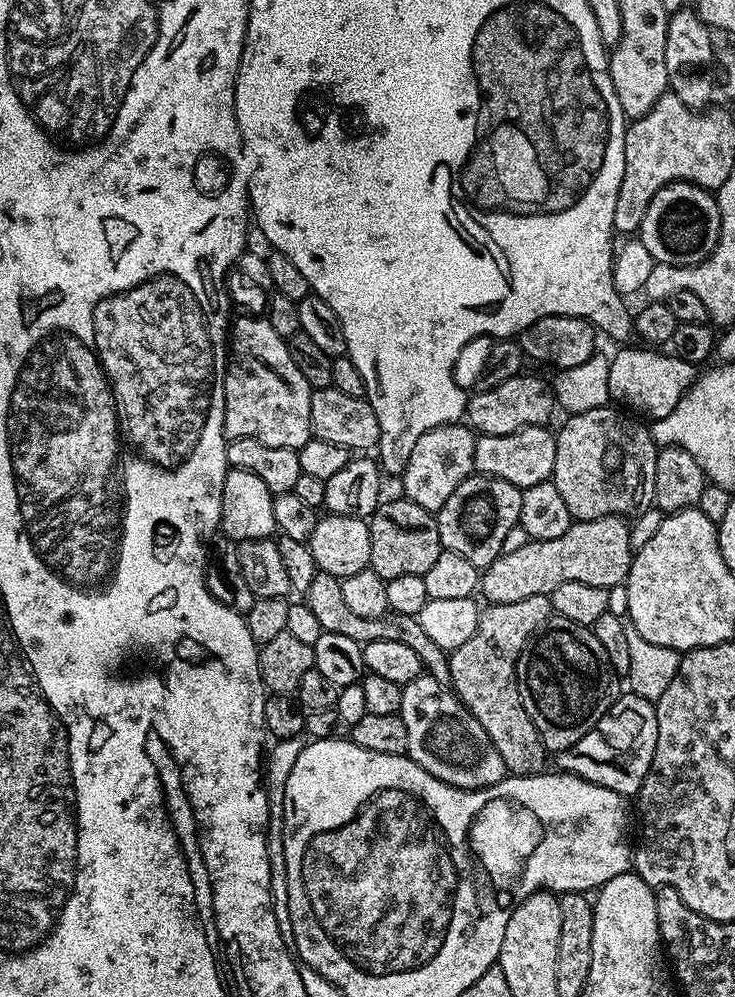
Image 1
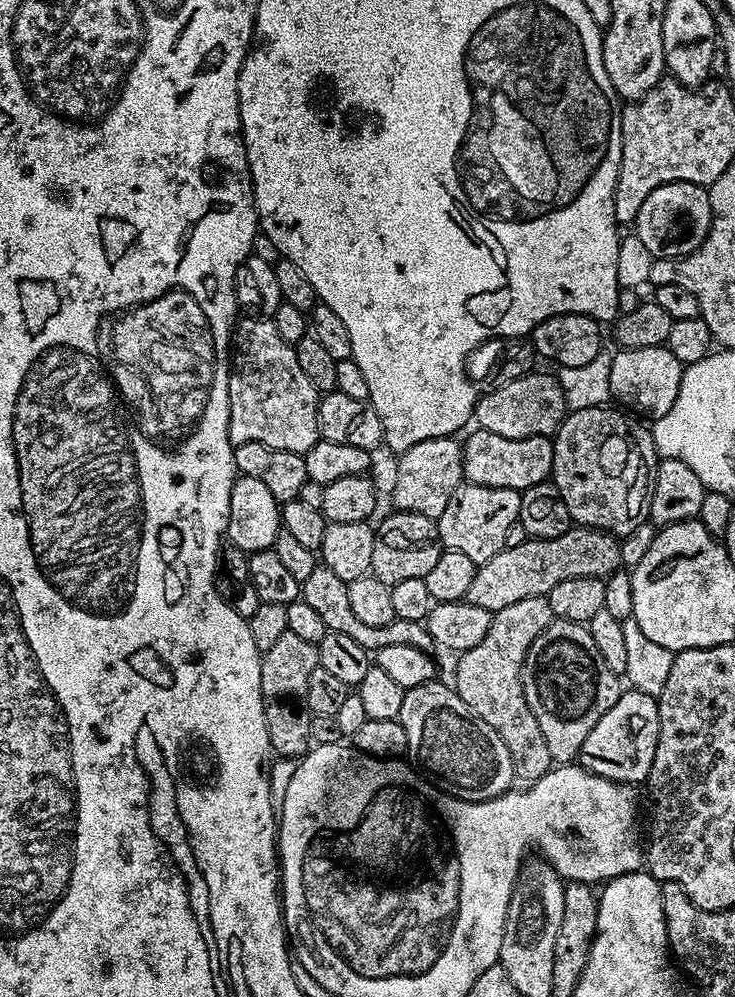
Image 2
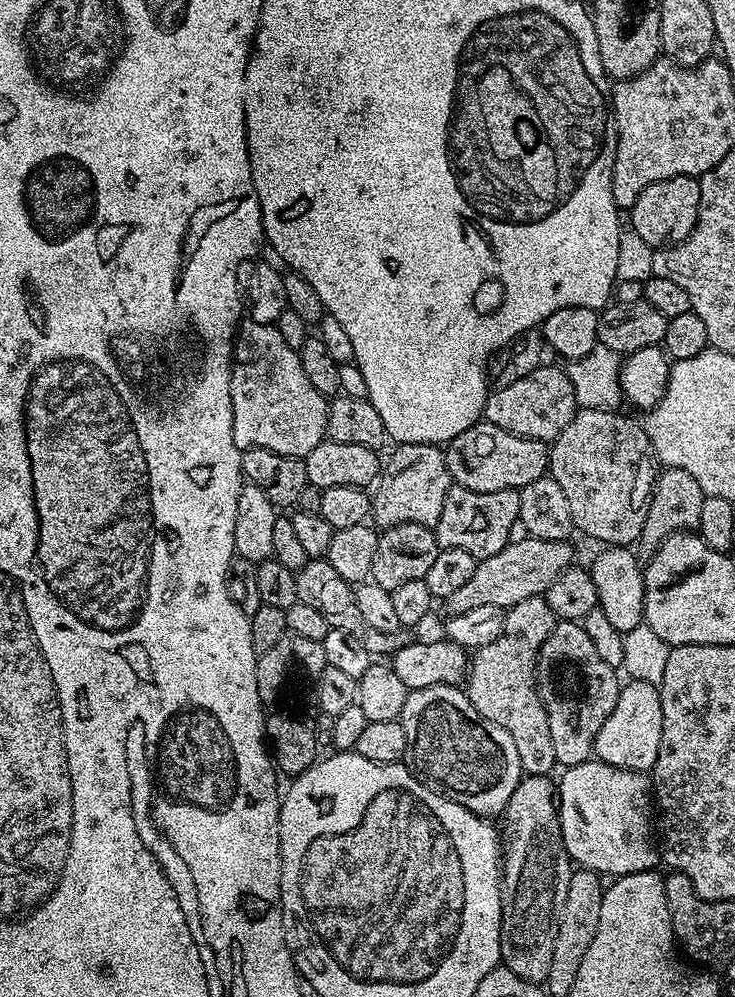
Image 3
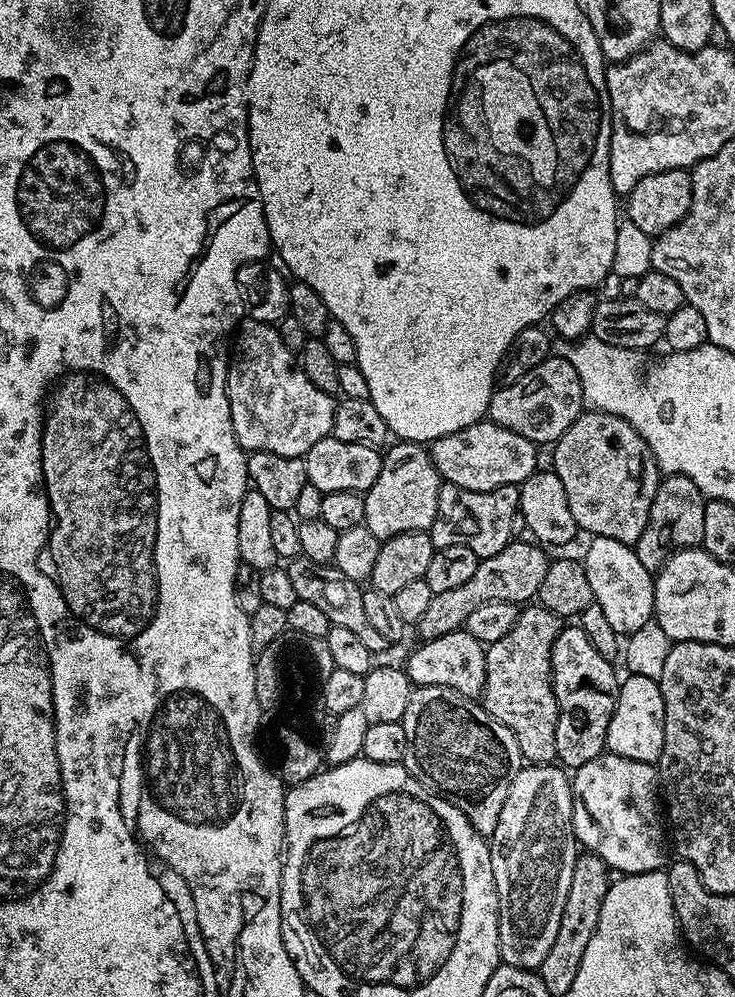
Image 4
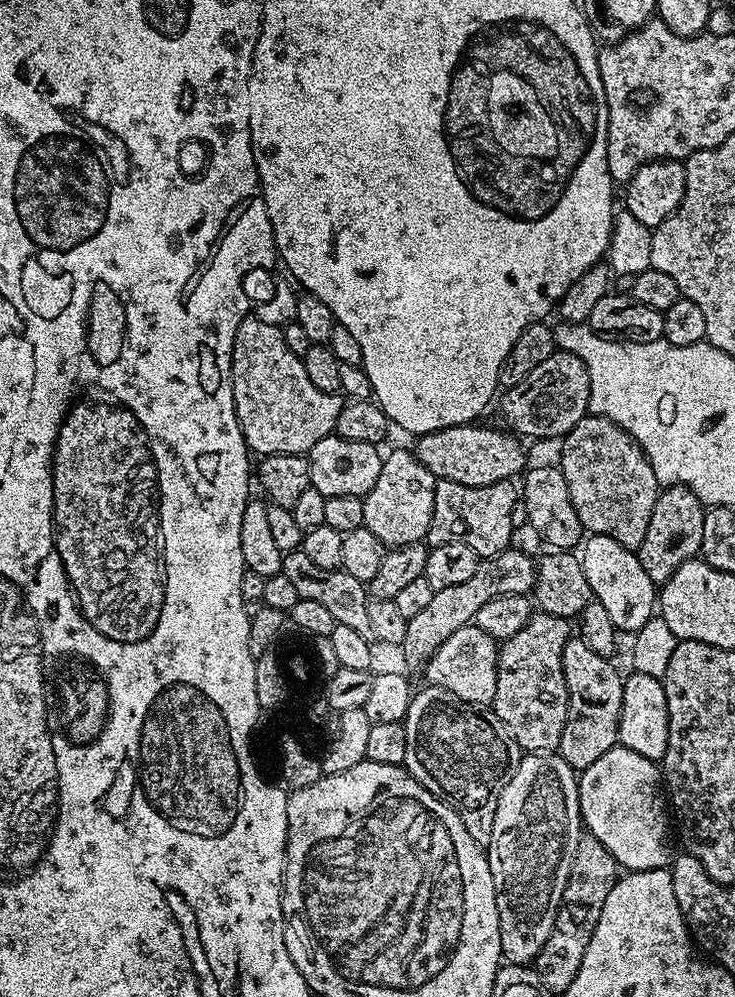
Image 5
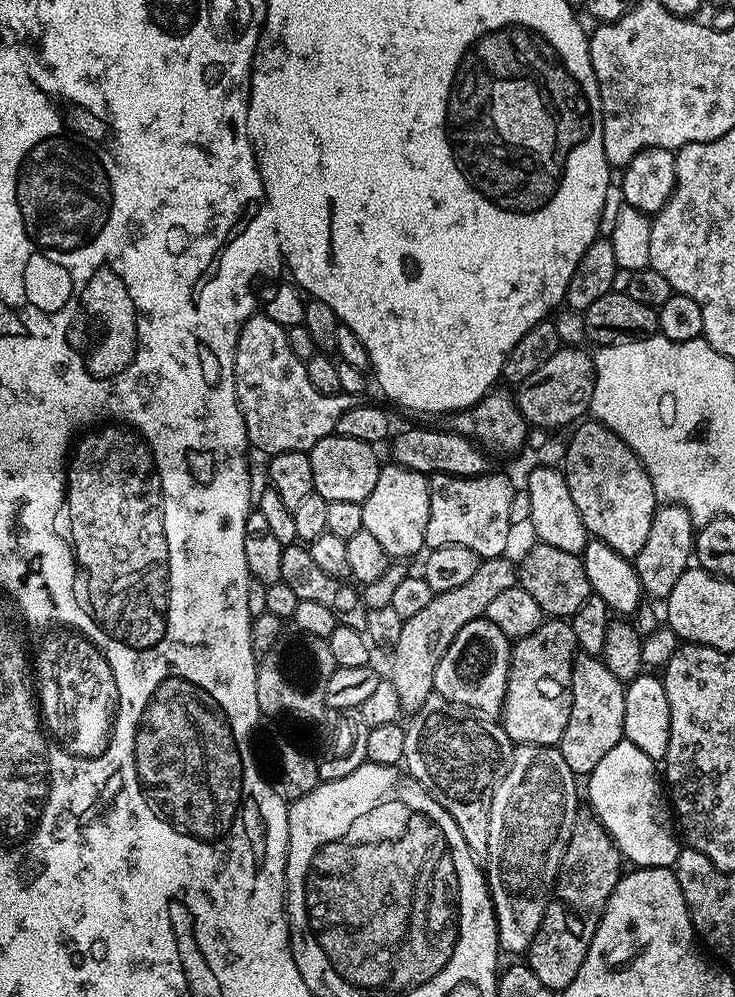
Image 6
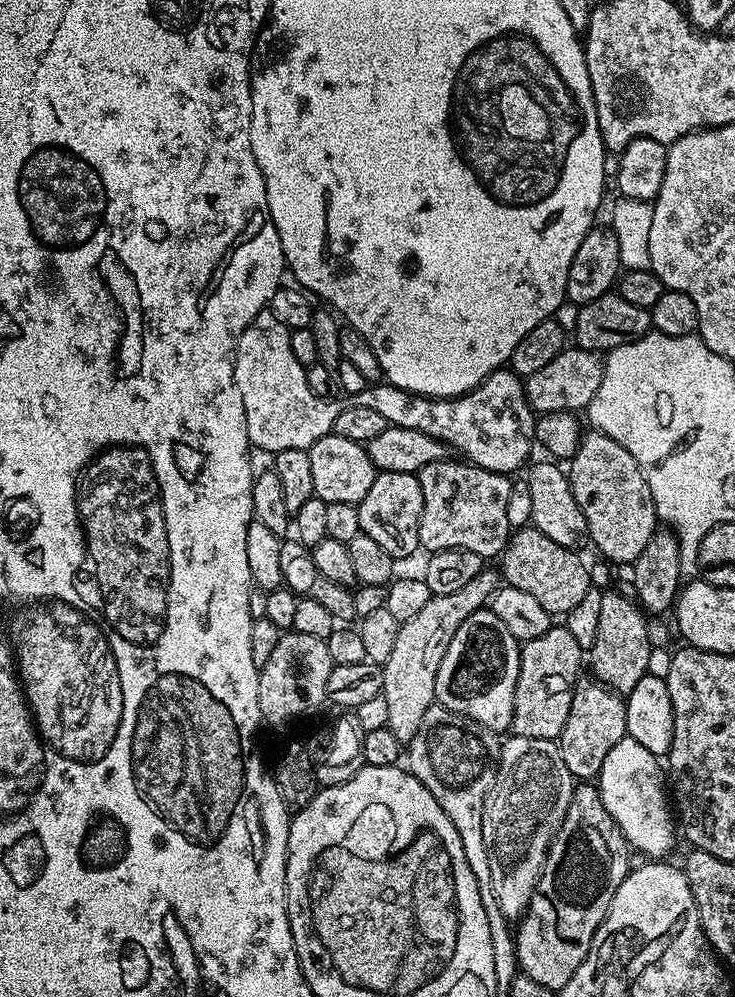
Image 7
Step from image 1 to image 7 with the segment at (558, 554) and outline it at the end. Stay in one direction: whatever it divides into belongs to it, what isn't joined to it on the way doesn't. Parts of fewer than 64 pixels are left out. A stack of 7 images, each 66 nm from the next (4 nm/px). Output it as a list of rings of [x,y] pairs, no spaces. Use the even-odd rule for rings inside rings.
[[[485,570],[462,586],[462,590],[454,590],[454,594],[442,594],[430,598],[426,606],[422,606],[419,614],[414,614],[414,618],[403,621],[398,630],[398,638],[394,642],[394,651],[390,653],[390,658],[386,658],[383,664],[384,669],[384,691],[383,696],[386,698],[386,714],[388,715],[388,728],[401,742],[407,742],[418,734],[418,726],[422,726],[422,714],[430,710],[430,706],[436,699],[436,675],[438,666],[442,666],[442,658],[446,658],[446,650],[450,646],[450,638],[470,618],[470,614],[481,611],[489,603],[490,597],[498,587],[498,576],[495,571]]]

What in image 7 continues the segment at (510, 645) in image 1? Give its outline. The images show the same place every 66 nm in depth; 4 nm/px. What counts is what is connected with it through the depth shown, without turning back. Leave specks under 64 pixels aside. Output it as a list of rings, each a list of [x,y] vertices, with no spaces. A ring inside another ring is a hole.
[[[554,626],[539,638],[521,643],[511,726],[515,735],[539,740],[556,740],[560,737],[562,726],[566,726],[566,714],[570,714],[572,695],[581,679],[580,656],[582,650],[574,634],[563,626]]]

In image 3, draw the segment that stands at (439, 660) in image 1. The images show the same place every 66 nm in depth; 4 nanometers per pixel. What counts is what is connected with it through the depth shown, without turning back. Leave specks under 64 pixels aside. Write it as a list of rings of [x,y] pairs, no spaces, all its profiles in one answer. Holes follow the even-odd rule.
[[[310,558],[306,562],[306,566],[302,566],[295,573],[298,600],[306,602],[306,606],[311,606],[314,610],[319,610],[326,618],[329,628],[346,630],[350,634],[354,634],[354,638],[358,638],[362,642],[362,646],[366,646],[366,650],[372,653],[373,657],[387,657],[391,653],[402,650],[402,646],[413,643],[414,636],[411,631],[401,630],[382,634],[382,630],[374,630],[374,626],[366,626],[362,622],[362,614],[358,614],[358,606],[354,602],[353,585],[347,584],[334,571],[334,566],[330,566],[328,559]]]

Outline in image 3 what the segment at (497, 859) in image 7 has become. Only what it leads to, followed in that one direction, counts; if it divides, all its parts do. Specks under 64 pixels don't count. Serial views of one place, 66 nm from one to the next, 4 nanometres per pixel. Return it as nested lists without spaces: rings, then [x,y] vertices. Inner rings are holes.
[[[524,776],[506,809],[508,840],[502,844],[500,885],[500,959],[518,978],[547,981],[550,954],[558,934],[560,912],[574,871],[561,841],[552,837],[558,824],[554,784],[548,776]]]

